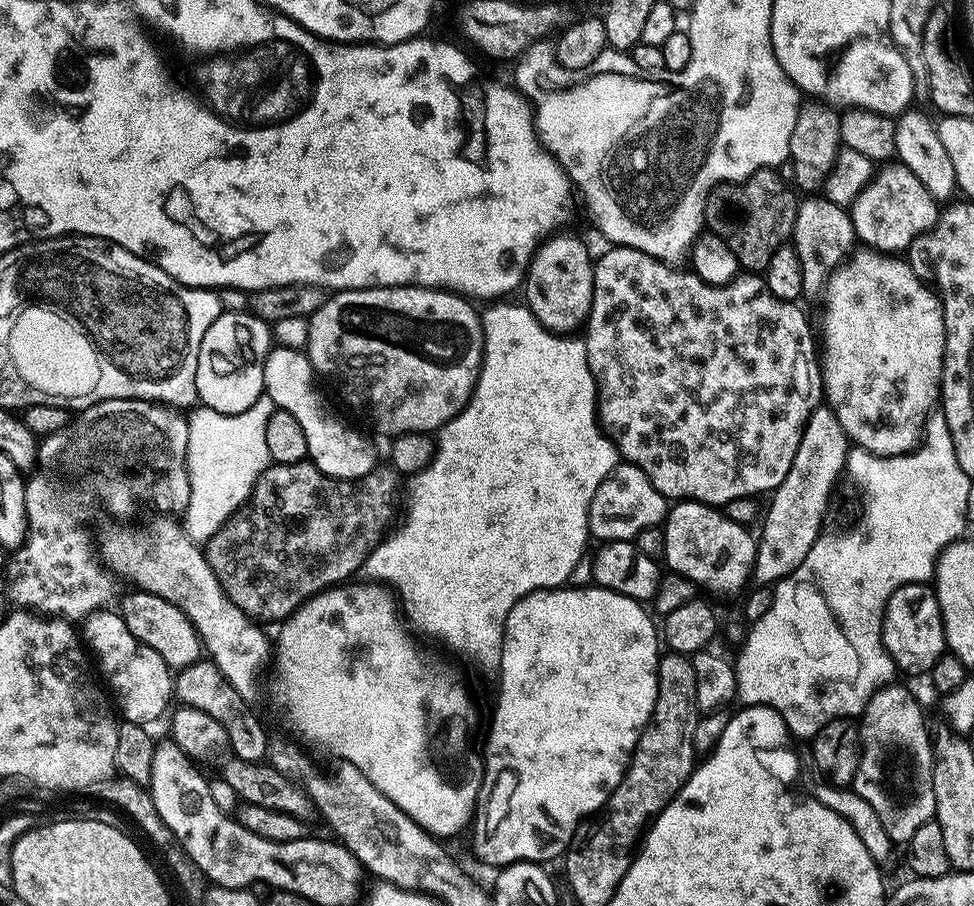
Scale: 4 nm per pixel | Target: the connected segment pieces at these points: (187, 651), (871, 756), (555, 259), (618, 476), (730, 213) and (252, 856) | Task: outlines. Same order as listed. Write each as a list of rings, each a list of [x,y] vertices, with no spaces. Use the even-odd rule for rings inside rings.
[[[128,590],[120,600],[118,613],[126,622],[130,634],[151,650],[157,651],[172,670],[179,670],[201,659],[201,633],[186,618],[186,614],[174,602],[166,602],[166,598],[158,598],[158,594],[150,594],[139,590]]]
[[[893,682],[880,688],[874,698],[864,708],[862,713],[862,727],[860,729],[860,761],[858,770],[854,774],[850,785],[853,792],[857,792],[870,807],[878,813],[882,827],[886,834],[890,834],[893,845],[907,845],[908,839],[921,826],[934,819],[936,814],[936,799],[934,798],[934,740],[924,729],[924,712],[916,701],[916,696],[908,688],[903,688],[900,682]]]
[[[553,235],[547,239],[528,263],[522,285],[523,303],[548,332],[576,334],[588,323],[594,298],[594,256],[576,236]]]
[[[627,462],[617,463],[616,469],[594,490],[588,511],[588,534],[593,541],[631,540],[647,528],[663,525],[670,501],[656,489],[641,468]]]
[[[760,168],[739,182],[719,184],[708,195],[704,223],[723,238],[730,250],[734,250],[734,258],[745,273],[763,273],[774,252],[789,243],[798,196],[780,174],[771,168]]]
[[[171,738],[157,741],[152,758],[148,793],[163,827],[169,829],[177,843],[202,870],[207,881],[219,888],[247,889],[257,883],[256,848],[261,837],[240,824],[215,805],[206,776]]]

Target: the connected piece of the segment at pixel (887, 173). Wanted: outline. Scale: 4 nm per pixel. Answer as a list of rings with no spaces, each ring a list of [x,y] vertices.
[[[888,162],[873,175],[872,180],[861,190],[858,198],[850,206],[857,241],[869,249],[889,254],[903,253],[923,232],[936,224],[940,217],[941,205],[918,182],[918,177],[910,174],[906,165]]]

